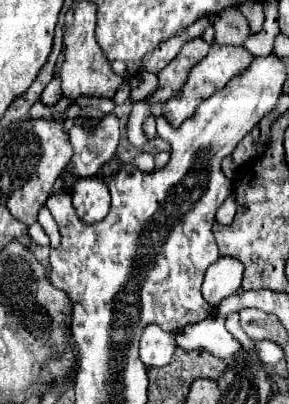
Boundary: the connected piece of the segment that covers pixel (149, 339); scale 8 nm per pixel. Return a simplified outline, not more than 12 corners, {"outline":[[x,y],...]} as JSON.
{"outline":[[149,324],[141,334],[139,358],[167,366],[177,348],[175,334]]}

